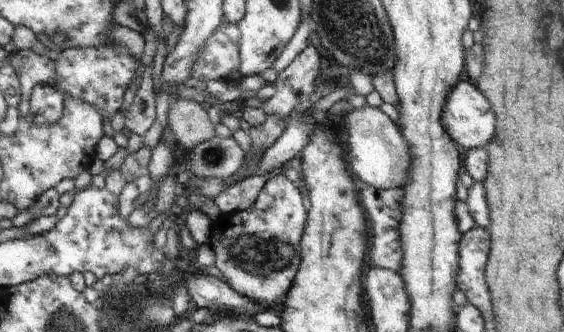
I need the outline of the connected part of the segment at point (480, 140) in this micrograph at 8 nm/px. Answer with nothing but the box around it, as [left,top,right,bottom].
[440,81,496,150]

